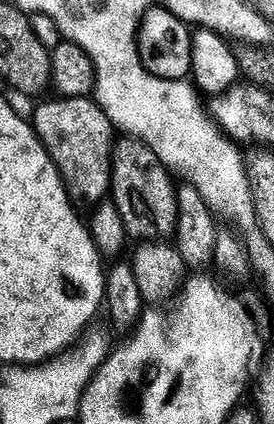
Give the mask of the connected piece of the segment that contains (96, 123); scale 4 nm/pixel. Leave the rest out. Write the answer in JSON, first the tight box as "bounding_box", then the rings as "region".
{"bounding_box":[31,97,115,204],"region":[[[54,97],[54,102],[45,102],[36,107],[31,119],[33,131],[37,138],[45,145],[45,150],[57,166],[65,182],[70,198],[74,203],[90,202],[96,204],[110,193],[113,185],[113,143],[115,141],[115,127],[108,116],[101,111],[92,97],[87,98],[62,98]]]}

